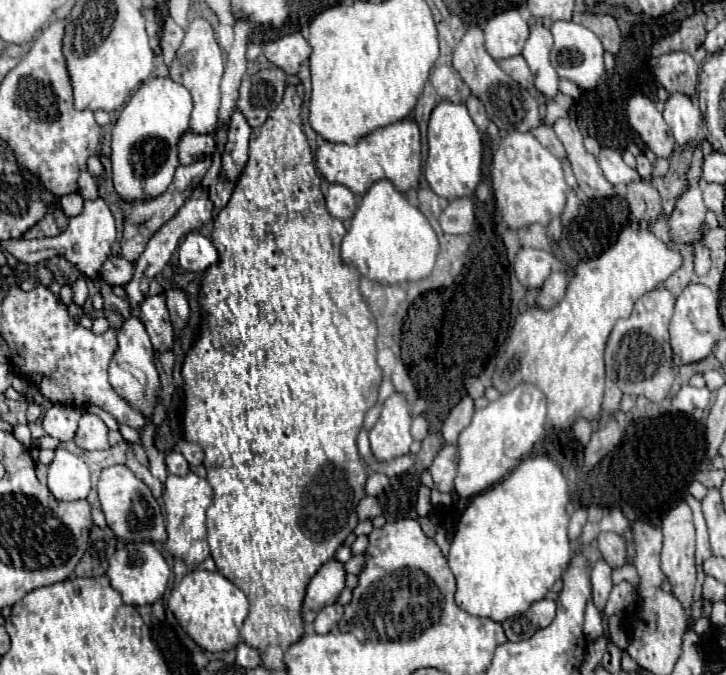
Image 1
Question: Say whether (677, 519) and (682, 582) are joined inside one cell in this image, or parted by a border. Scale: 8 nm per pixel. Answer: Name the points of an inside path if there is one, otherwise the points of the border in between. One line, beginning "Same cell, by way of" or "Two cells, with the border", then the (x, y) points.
Same cell, by way of (684, 571)

